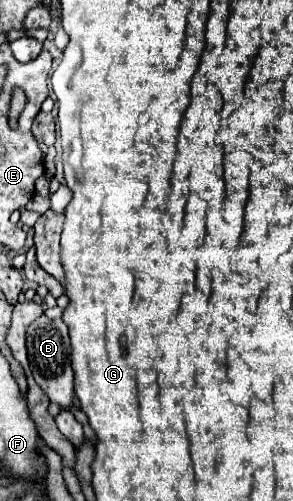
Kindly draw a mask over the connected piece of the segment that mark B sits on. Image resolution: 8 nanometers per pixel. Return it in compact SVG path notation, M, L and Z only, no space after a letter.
M42 314L26 330L26 348L28 348L28 360L32 366L36 384L48 394L50 402L56 402L62 408L68 408L72 404L72 396L74 396L74 370L70 366L68 328L62 324L60 318L50 320Z

